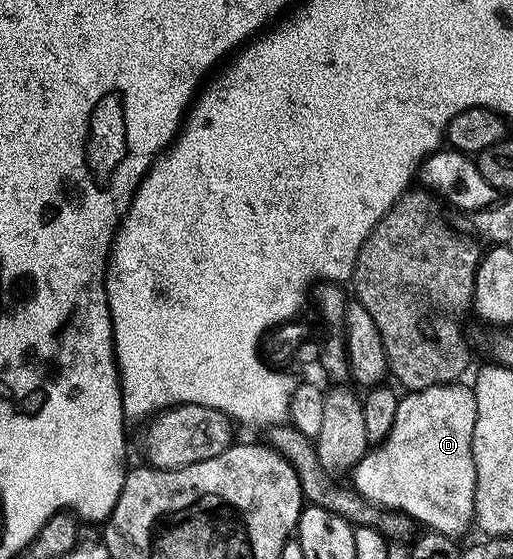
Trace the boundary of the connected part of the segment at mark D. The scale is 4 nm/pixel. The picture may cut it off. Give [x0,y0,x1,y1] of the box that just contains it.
[353,384,477,539]

